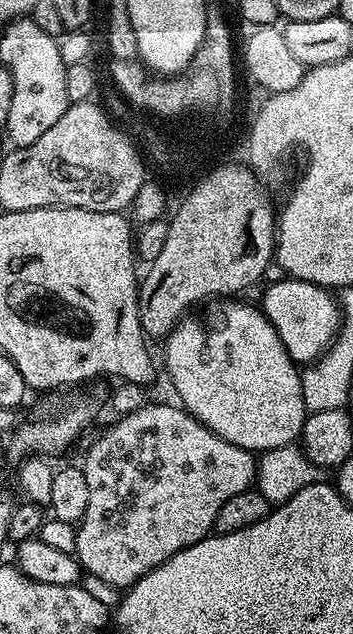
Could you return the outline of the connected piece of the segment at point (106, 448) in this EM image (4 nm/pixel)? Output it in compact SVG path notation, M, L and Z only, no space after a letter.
M147 403L130 414L124 414L117 418L115 425L110 425L90 445L86 453L86 462L81 466L84 475L88 479L88 511L84 511L84 519L79 521L76 528L76 556L78 564L86 573L96 575L96 579L104 579L104 583L112 583L120 591L125 591L139 581L148 571L160 567L172 555L184 551L184 547L192 547L192 543L200 543L206 537L211 536L216 515L232 495L240 495L240 491L251 488L256 481L256 457L249 449L241 449L216 435L211 429L206 429L200 422L191 417L181 404L153 405Z

